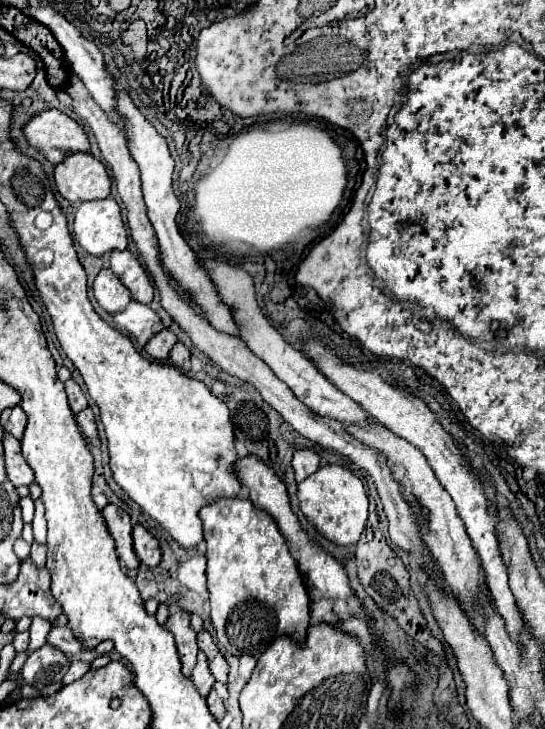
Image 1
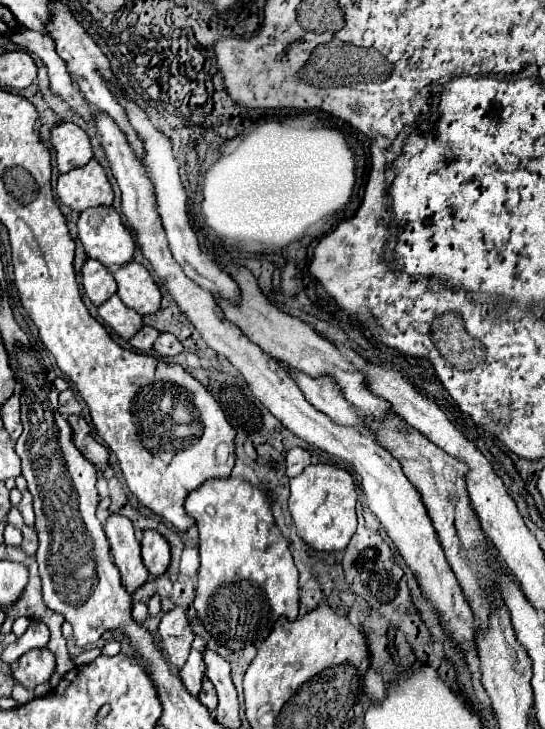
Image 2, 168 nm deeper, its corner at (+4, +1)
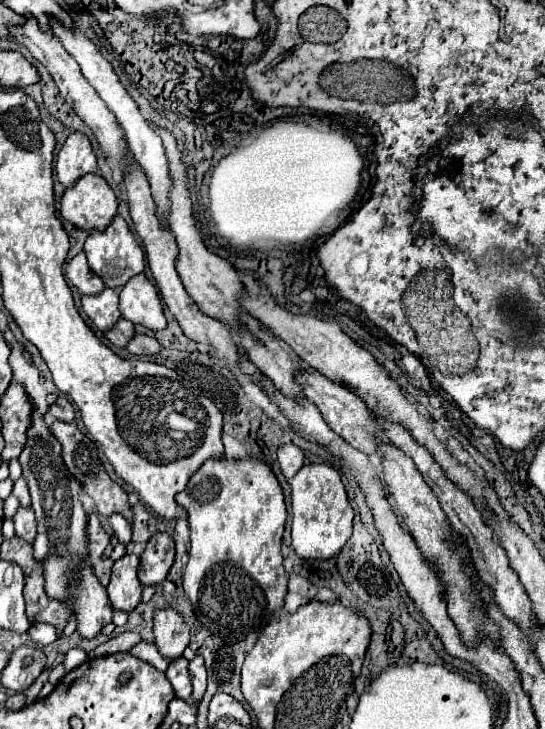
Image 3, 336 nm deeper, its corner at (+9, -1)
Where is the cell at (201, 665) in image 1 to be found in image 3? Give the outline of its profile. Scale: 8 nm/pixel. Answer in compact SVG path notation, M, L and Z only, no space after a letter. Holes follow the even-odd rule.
M184 656L176 658L170 662L168 670L166 670L166 676L174 688L174 694L176 698L182 698L182 700L188 700L190 694L192 694L192 686L190 686L190 674L188 674L188 660Z

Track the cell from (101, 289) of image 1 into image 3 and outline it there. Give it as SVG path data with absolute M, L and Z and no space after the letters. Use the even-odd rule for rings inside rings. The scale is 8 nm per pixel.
M80 252L72 258L72 262L68 262L68 268L66 268L66 276L70 280L70 284L74 284L78 288L80 294L98 294L104 290L104 282L102 278L98 278L88 262L86 262L86 254Z

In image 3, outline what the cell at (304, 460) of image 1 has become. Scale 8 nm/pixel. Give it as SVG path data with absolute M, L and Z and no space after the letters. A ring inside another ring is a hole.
M286 444L278 450L278 462L280 462L282 474L286 476L286 480L290 480L304 464L304 452L294 444Z

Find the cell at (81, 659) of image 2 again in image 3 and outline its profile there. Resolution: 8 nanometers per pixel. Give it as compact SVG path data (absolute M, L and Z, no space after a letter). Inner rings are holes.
M140 642L132 648L132 654L138 656L140 660L144 660L144 662L150 662L160 672L164 672L168 668L168 660L158 652L158 648L154 646L154 643Z

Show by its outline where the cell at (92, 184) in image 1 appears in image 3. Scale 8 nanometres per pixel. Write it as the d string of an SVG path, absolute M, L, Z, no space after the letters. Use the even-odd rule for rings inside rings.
M86 174L74 188L66 188L60 214L86 232L106 230L118 214L118 198L102 176Z

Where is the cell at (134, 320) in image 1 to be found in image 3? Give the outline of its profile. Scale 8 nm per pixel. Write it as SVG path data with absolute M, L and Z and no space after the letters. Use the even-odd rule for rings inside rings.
M104 288L100 294L82 296L82 308L86 316L94 322L102 332L108 330L122 314L118 310L118 290Z

